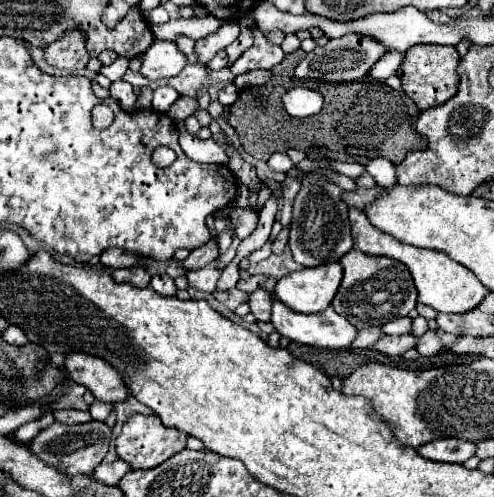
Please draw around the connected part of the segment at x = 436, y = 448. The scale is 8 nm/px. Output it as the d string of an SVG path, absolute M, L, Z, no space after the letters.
M440 438L432 440L430 444L422 444L422 448L418 448L418 454L436 462L464 464L470 456L476 454L476 442L462 438Z

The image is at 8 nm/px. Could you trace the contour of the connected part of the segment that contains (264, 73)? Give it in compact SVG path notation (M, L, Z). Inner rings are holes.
M259 69L248 71L238 75L234 79L234 84L240 89L263 85L270 80L270 74L272 74L272 70Z

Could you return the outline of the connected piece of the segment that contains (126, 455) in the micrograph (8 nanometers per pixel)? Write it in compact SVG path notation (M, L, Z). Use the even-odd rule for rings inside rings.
M134 414L126 420L122 434L116 438L116 452L134 470L146 470L146 468L154 468L154 466L166 462L168 458L172 458L174 454L184 450L186 440L188 440L186 432L182 432L178 428L166 428L162 424L162 420L158 420L158 416L154 416L154 414L150 414L150 416Z

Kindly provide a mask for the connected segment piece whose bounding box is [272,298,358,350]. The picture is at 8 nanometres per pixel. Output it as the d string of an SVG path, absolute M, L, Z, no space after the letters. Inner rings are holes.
M274 298L272 306L272 324L280 332L280 336L286 336L294 342L302 342L306 346L316 346L316 348L330 348L330 350L348 350L358 336L356 326L352 326L344 316L334 312L334 308L326 308L324 312L318 314L300 314L284 306L280 300Z

